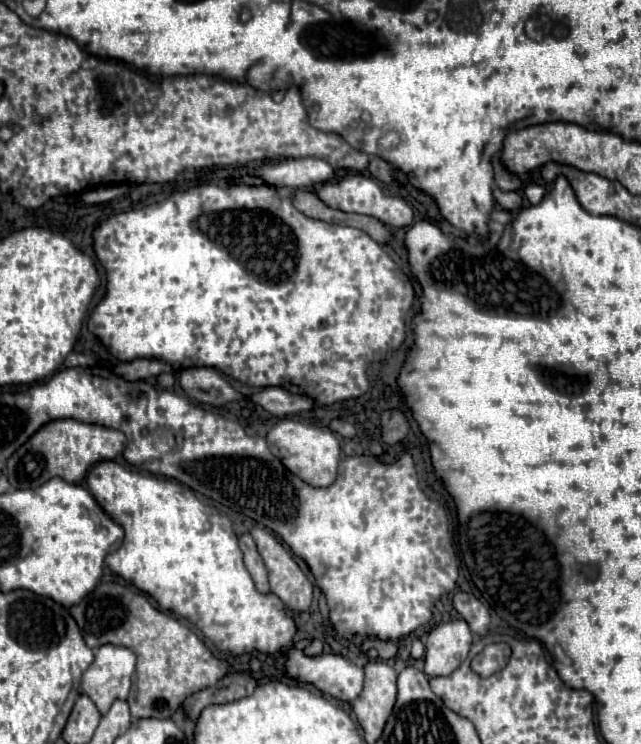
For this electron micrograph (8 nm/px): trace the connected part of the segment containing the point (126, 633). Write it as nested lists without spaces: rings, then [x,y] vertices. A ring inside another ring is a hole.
[[[100,583],[90,595],[90,599],[86,597],[80,605],[74,605],[70,613],[90,647],[112,643],[126,645],[136,653],[136,675],[128,695],[134,717],[172,717],[186,697],[214,685],[228,673],[226,659],[216,657],[192,629],[184,627],[174,617],[156,611],[144,595],[118,583]]]

